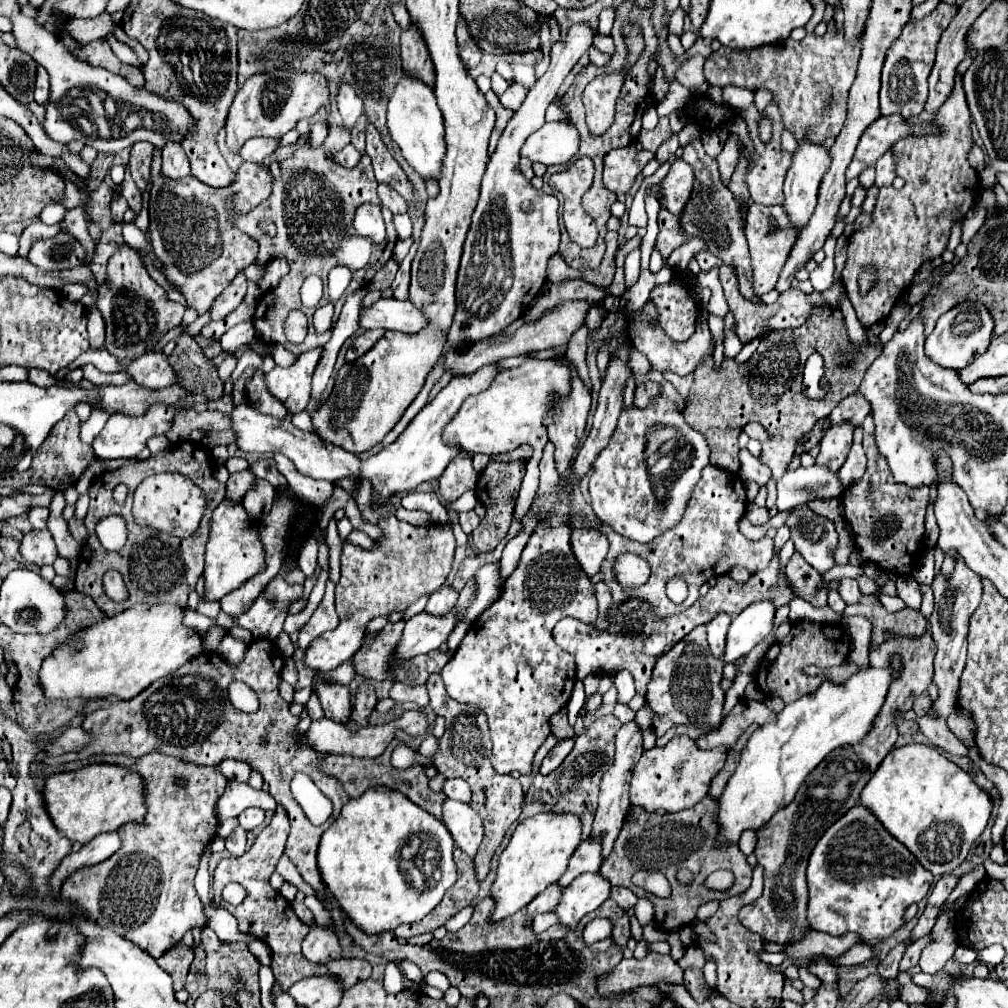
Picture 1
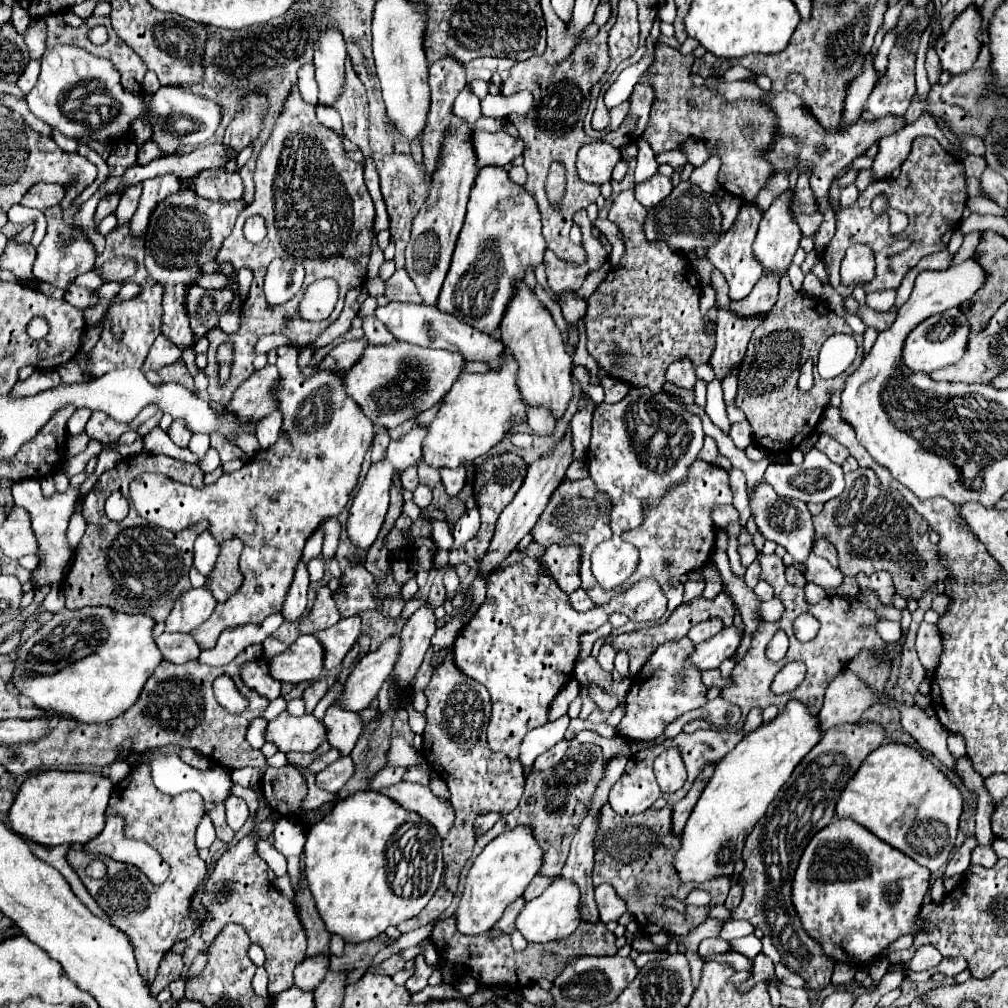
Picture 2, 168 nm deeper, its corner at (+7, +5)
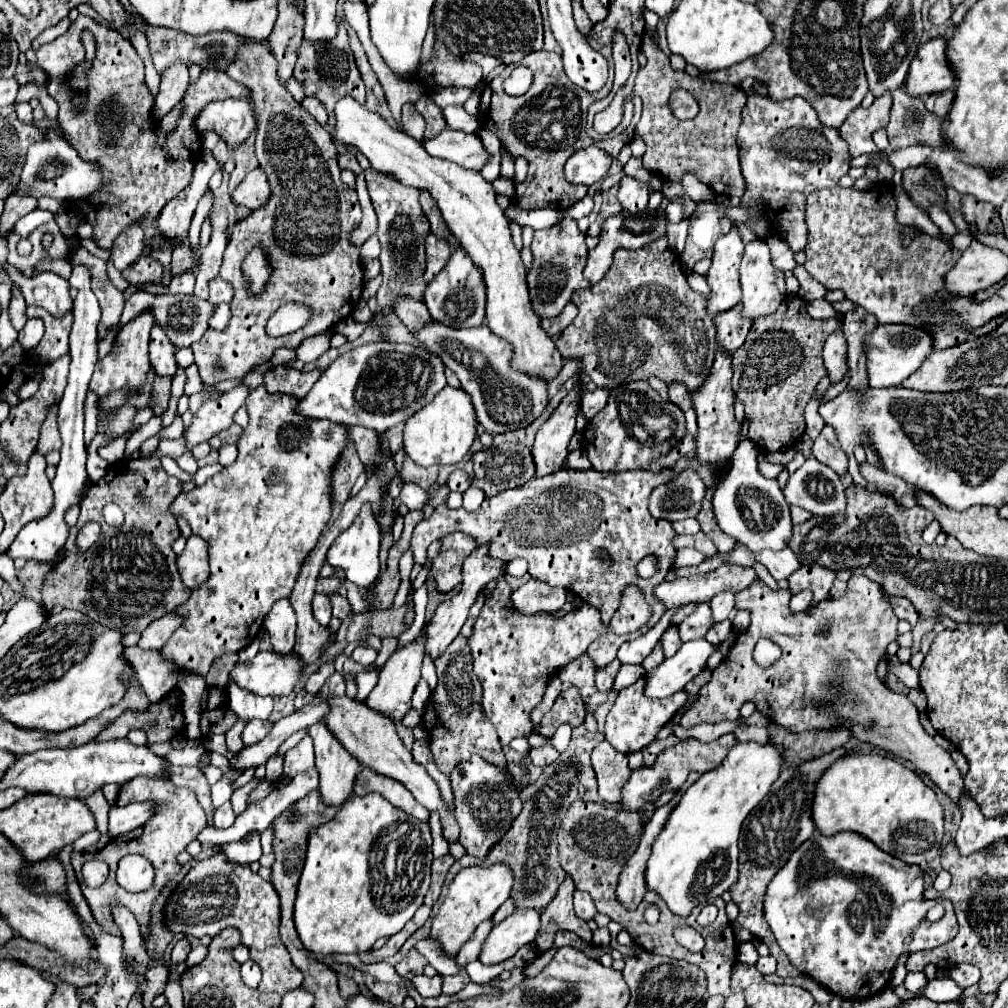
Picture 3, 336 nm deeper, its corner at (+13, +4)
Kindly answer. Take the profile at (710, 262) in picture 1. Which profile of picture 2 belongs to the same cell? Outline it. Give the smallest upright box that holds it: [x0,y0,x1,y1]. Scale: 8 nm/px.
[705,202,763,300]

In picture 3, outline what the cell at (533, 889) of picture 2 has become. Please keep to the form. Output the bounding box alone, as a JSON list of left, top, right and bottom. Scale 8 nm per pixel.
[491,899,513,925]

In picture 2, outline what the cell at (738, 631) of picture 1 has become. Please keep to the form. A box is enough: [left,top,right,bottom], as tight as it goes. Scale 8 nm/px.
[691,624,743,670]

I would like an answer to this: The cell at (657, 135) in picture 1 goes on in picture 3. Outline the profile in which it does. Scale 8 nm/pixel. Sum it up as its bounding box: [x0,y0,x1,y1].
[635,35,747,197]

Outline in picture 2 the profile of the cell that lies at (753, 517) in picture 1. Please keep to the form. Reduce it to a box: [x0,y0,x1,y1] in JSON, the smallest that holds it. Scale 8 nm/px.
[715,506,739,528]

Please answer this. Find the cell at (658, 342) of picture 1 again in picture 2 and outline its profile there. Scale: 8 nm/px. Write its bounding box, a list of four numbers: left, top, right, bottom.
[667,358,697,388]

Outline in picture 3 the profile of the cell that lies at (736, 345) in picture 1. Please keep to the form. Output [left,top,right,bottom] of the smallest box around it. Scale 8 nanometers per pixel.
[713,441,793,551]

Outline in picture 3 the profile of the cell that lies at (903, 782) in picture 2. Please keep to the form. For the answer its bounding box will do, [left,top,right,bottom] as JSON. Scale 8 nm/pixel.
[811,753,943,865]

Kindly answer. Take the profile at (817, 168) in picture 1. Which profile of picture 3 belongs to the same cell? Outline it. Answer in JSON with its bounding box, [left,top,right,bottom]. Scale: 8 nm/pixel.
[739,237,787,321]

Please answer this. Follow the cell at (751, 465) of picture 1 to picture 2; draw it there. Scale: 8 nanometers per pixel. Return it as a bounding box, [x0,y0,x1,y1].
[763,448,845,502]

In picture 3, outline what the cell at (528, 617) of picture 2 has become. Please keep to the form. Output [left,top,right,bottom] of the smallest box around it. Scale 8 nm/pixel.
[469,577,651,745]

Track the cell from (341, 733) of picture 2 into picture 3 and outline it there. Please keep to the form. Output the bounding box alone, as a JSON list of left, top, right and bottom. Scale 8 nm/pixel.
[307,723,361,807]

